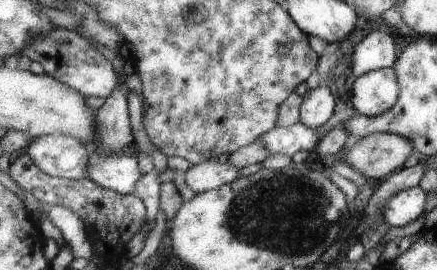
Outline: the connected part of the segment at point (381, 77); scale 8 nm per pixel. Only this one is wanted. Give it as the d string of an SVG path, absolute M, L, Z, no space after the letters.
M393 67L376 70L358 77L353 102L359 114L380 116L398 104L401 92L398 72Z

